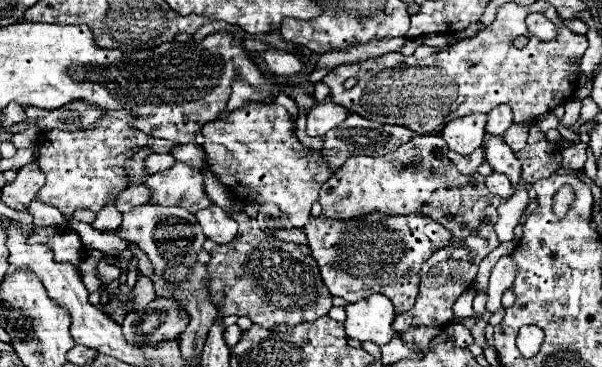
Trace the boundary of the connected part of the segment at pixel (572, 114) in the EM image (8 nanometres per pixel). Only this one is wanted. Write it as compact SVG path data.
M571 98L571 100L567 100L567 104L565 104L565 116L561 118L561 124L571 128L571 126L577 122L579 112L581 112L581 100L579 100L579 98Z

